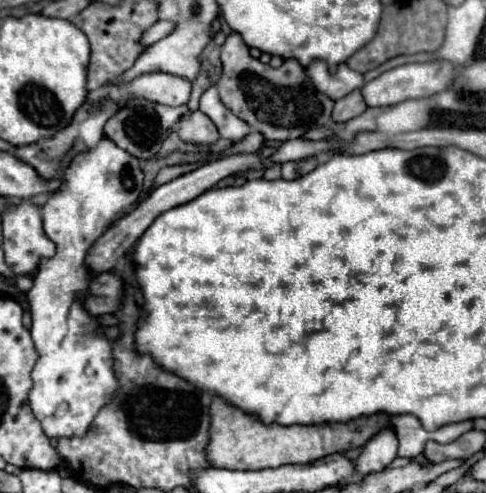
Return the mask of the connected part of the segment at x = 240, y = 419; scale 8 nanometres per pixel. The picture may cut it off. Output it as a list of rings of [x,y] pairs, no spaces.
[[[215,397],[209,405],[209,443],[205,447],[205,457],[213,467],[237,469],[237,471],[259,471],[267,467],[281,467],[289,463],[311,463],[331,453],[341,453],[353,447],[363,447],[375,433],[391,427],[389,415],[375,413],[369,417],[359,417],[347,423],[323,423],[323,425],[263,425],[257,417],[247,415],[223,399]]]

